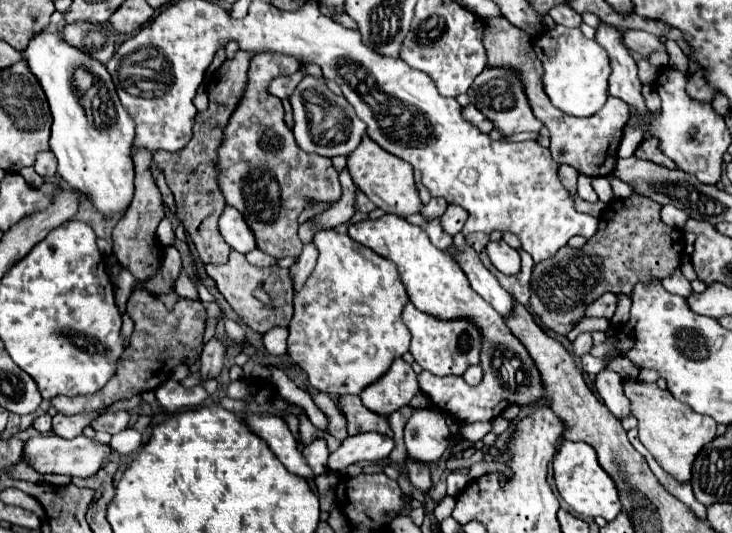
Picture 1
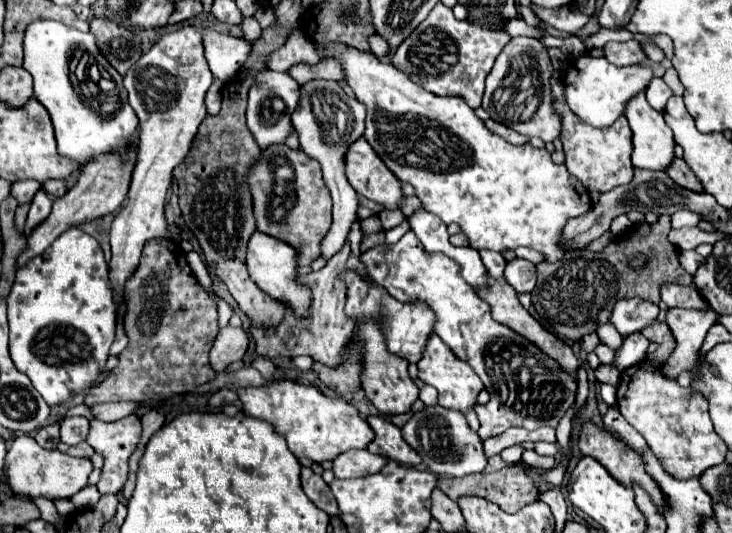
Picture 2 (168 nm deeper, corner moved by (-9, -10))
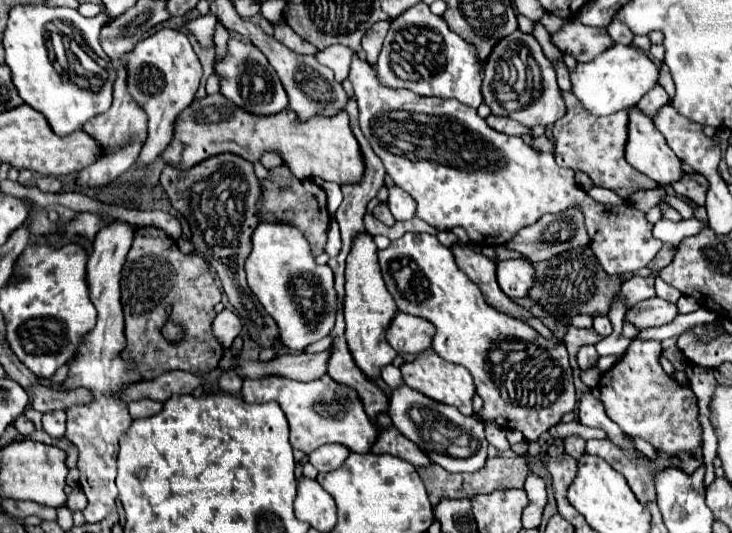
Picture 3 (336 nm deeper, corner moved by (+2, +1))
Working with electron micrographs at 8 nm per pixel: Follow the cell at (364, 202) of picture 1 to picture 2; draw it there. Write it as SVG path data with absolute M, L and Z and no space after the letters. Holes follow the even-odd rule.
M382 211L380 215L380 221L382 221L382 227L388 231L388 229L392 229L392 227L398 227L406 217L402 215L402 211Z

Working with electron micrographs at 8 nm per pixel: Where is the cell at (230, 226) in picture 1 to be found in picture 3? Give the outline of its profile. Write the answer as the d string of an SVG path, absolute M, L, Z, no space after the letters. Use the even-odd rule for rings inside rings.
M267 222L259 224L253 232L251 244L253 244L253 250L245 260L247 284L249 284L251 292L259 298L263 308L277 322L283 344L289 346L291 350L301 352L307 344L325 338L331 332L333 324L335 324L337 294L333 290L333 272L331 272L331 268L329 266L319 266L311 256L311 250L309 250L309 244L307 244L305 236L297 228L291 228L287 224L267 224Z

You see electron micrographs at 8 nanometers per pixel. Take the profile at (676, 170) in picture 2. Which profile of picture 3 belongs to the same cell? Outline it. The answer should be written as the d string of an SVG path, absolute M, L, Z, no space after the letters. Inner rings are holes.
M685 172L685 176L681 176L681 180L677 180L677 184L673 184L673 190L681 196L687 196L695 204L703 206L705 192L707 192L707 180L701 174L687 174Z

